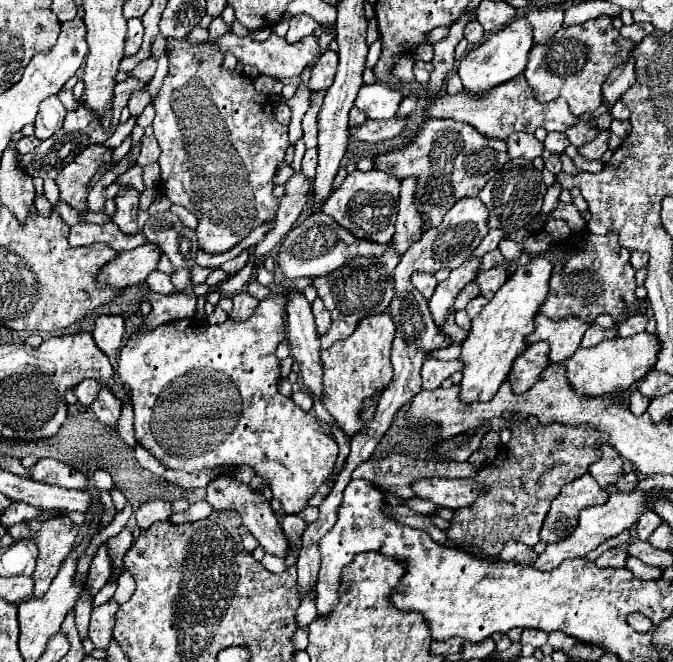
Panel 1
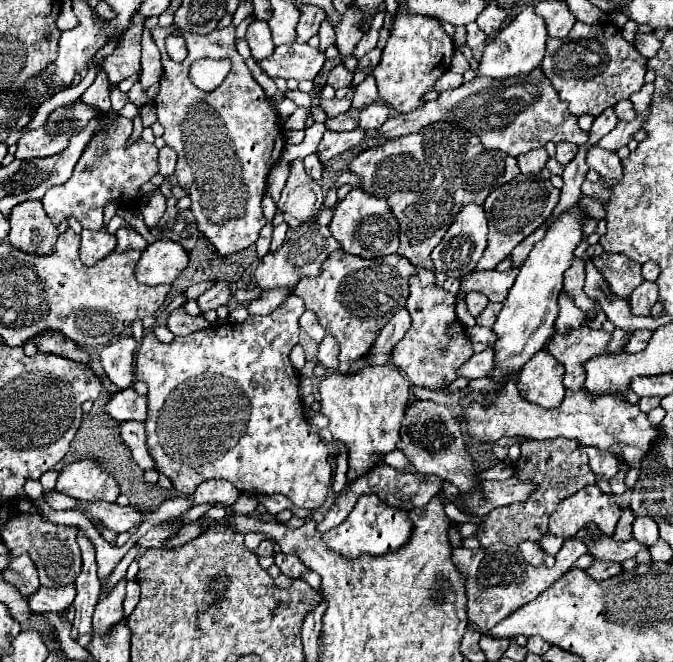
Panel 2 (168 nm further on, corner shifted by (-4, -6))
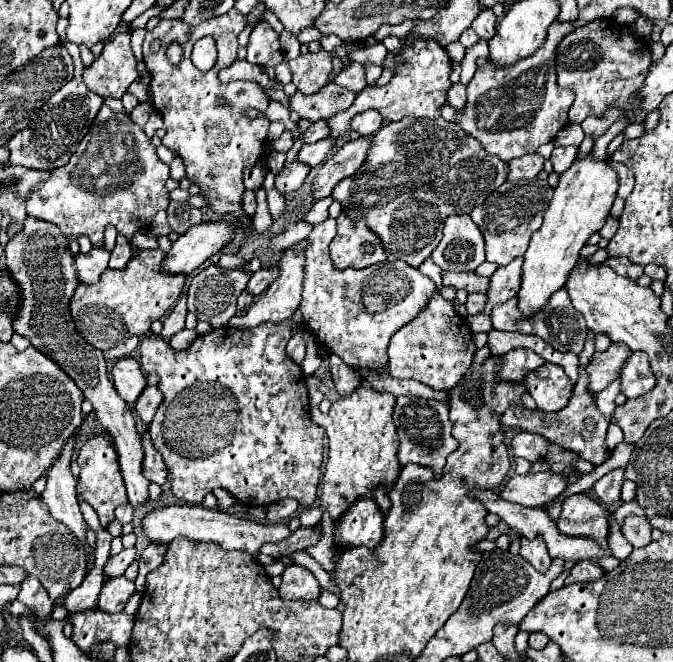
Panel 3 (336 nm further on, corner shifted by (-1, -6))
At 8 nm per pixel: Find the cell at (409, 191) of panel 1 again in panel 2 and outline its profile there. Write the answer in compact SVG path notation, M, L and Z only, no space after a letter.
M418 269L416 279L410 279L412 291L406 303L406 309L412 317L412 325L406 331L404 339L394 345L392 363L406 373L414 385L422 387L448 387L458 375L458 367L464 365L472 355L472 341L464 325L458 325L454 311L454 295L436 285L436 277L430 269Z

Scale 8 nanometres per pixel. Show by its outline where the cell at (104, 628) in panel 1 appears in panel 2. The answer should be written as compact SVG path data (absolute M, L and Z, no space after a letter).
M122 579L108 595L106 599L100 599L94 611L94 633L110 631L120 619L124 619L122 613L122 601L126 595L126 579Z

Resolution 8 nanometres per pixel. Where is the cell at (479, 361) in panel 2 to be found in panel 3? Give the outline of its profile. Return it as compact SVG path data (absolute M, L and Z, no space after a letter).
M513 349L509 353L499 355L497 363L497 379L505 381L521 381L529 371L541 367L545 363L543 357L533 353L531 349Z

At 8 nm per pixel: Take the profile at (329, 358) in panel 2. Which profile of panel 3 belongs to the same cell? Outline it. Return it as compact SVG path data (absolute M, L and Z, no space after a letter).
M329 355L327 361L329 361L329 371L333 377L335 389L339 391L339 395L349 395L359 385L361 375L357 371L353 371L349 365L345 365L343 359L337 355Z

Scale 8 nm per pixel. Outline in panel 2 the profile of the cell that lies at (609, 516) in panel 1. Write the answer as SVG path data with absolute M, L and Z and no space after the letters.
M568 539L568 543L564 543L564 547L558 551L554 567L546 569L546 567L532 567L522 559L520 551L510 545L492 545L488 549L476 549L476 551L466 547L454 549L452 559L456 567L468 577L466 581L468 625L474 625L478 627L478 631L484 633L490 631L510 613L536 599L546 589L546 585L550 587L556 579L560 579L572 567L572 563L584 553L588 553L588 547L584 547L584 543L580 543L578 539Z

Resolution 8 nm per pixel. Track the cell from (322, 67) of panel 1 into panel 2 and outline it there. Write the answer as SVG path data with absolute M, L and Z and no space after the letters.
M338 65L330 75L328 75L328 85L332 85L334 89L342 89L342 87L350 87L354 75L344 67L344 65Z

